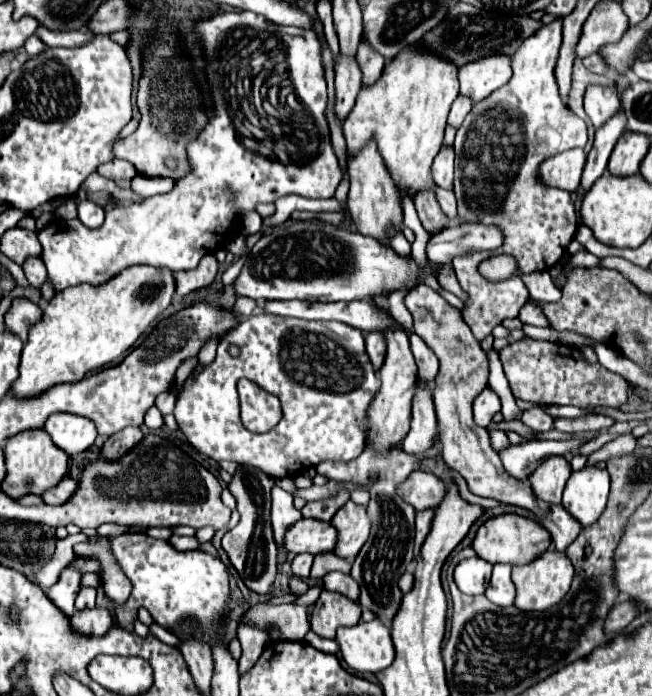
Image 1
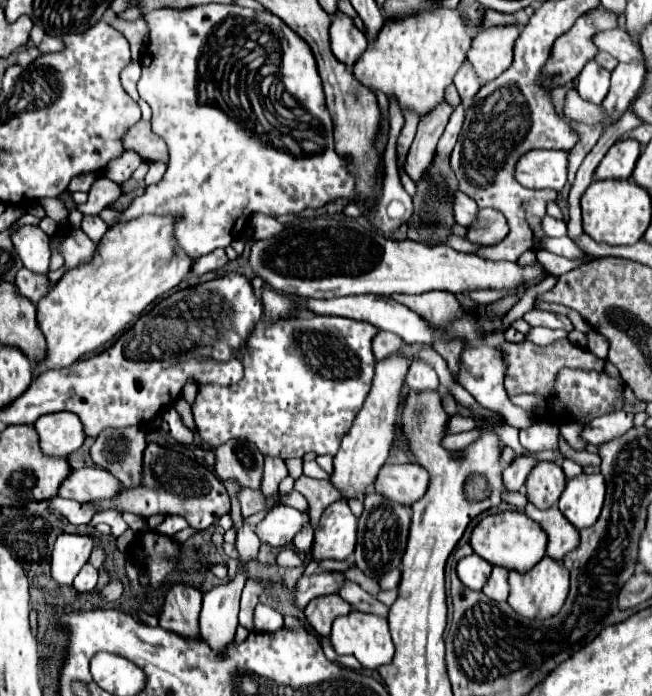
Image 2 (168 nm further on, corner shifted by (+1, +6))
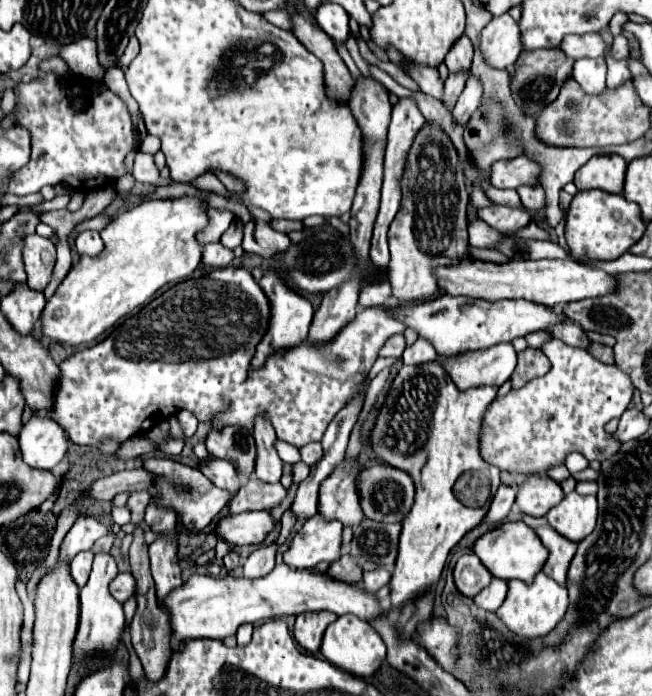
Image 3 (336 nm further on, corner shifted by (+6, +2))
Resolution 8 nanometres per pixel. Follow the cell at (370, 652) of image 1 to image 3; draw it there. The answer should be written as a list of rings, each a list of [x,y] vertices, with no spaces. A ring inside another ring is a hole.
[[[342,615],[326,629],[320,653],[324,655],[326,661],[330,661],[342,671],[348,671],[356,677],[370,677],[384,663],[386,645],[368,621],[362,621],[356,615]]]

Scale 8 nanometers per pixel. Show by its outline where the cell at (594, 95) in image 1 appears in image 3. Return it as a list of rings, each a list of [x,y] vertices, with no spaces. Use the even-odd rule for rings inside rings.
[[[604,57],[578,59],[574,63],[572,75],[584,87],[584,91],[600,93],[606,87],[606,63],[604,63]]]

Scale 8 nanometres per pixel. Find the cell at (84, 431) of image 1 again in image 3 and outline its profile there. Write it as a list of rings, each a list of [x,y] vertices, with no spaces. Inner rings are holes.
[[[32,415],[20,435],[20,451],[24,463],[34,469],[54,469],[68,453],[68,435],[66,431],[50,417]]]

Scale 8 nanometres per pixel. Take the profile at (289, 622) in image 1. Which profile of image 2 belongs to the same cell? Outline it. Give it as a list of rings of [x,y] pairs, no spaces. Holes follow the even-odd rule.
[[[317,573],[311,577],[301,577],[293,589],[293,603],[297,609],[305,609],[305,605],[321,595],[337,593],[337,587],[345,581],[343,573]]]

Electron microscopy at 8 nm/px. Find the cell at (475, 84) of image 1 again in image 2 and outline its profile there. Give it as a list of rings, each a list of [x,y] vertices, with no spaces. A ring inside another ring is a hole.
[[[493,27],[491,31],[481,31],[481,35],[473,39],[467,61],[483,83],[497,79],[511,65],[517,37],[519,27]]]

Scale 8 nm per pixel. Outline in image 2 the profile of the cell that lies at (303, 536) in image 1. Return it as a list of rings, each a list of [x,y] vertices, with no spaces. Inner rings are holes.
[[[279,505],[265,515],[265,519],[257,525],[255,533],[263,543],[269,543],[271,547],[289,547],[293,537],[307,523],[309,523],[307,513],[301,513],[287,505]]]

